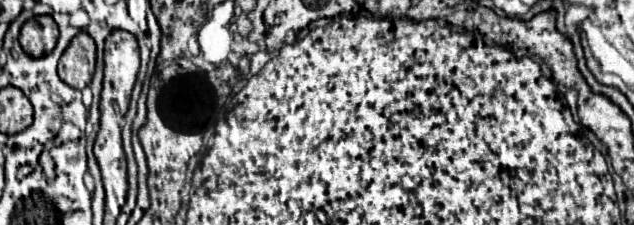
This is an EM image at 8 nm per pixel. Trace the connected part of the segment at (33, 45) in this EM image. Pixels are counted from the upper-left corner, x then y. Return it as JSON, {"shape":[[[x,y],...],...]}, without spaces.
{"shape":[[[35,16],[27,20],[21,28],[19,42],[29,56],[43,56],[49,54],[59,38],[59,28],[51,16]]]}

